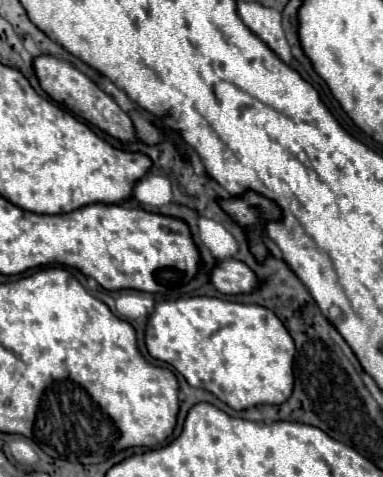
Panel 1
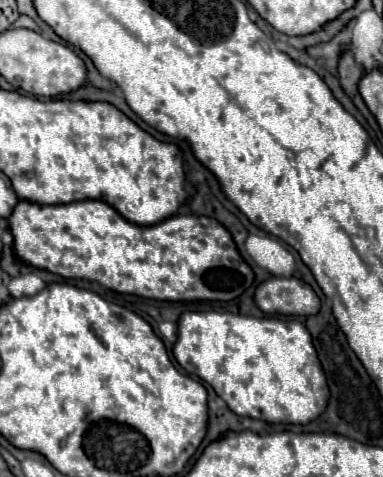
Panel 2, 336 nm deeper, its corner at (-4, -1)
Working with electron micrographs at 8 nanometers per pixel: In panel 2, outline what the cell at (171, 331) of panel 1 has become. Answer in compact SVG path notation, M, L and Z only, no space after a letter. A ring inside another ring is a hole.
M184 312L178 318L178 340L172 354L188 374L196 374L200 380L208 382L238 416L250 416L272 424L308 424L318 418L328 404L330 392L312 346L312 336L298 320L254 318L232 312Z

